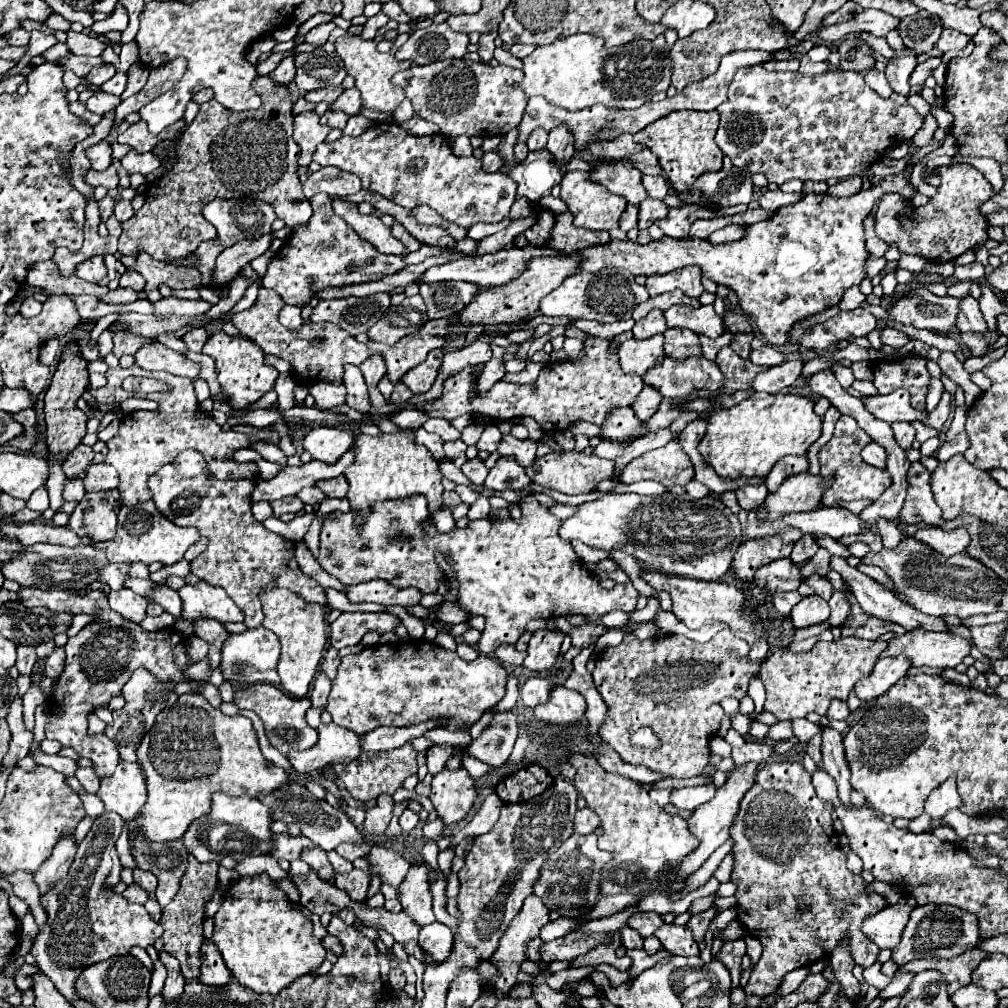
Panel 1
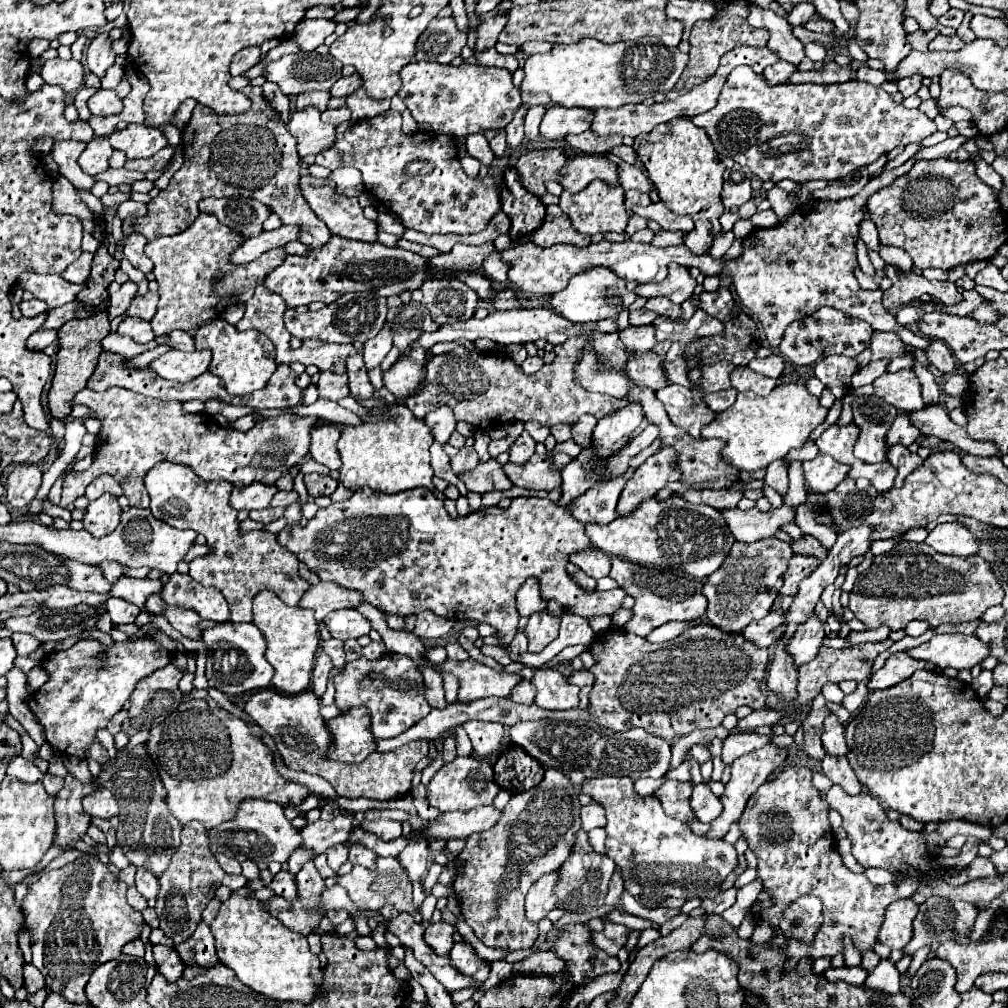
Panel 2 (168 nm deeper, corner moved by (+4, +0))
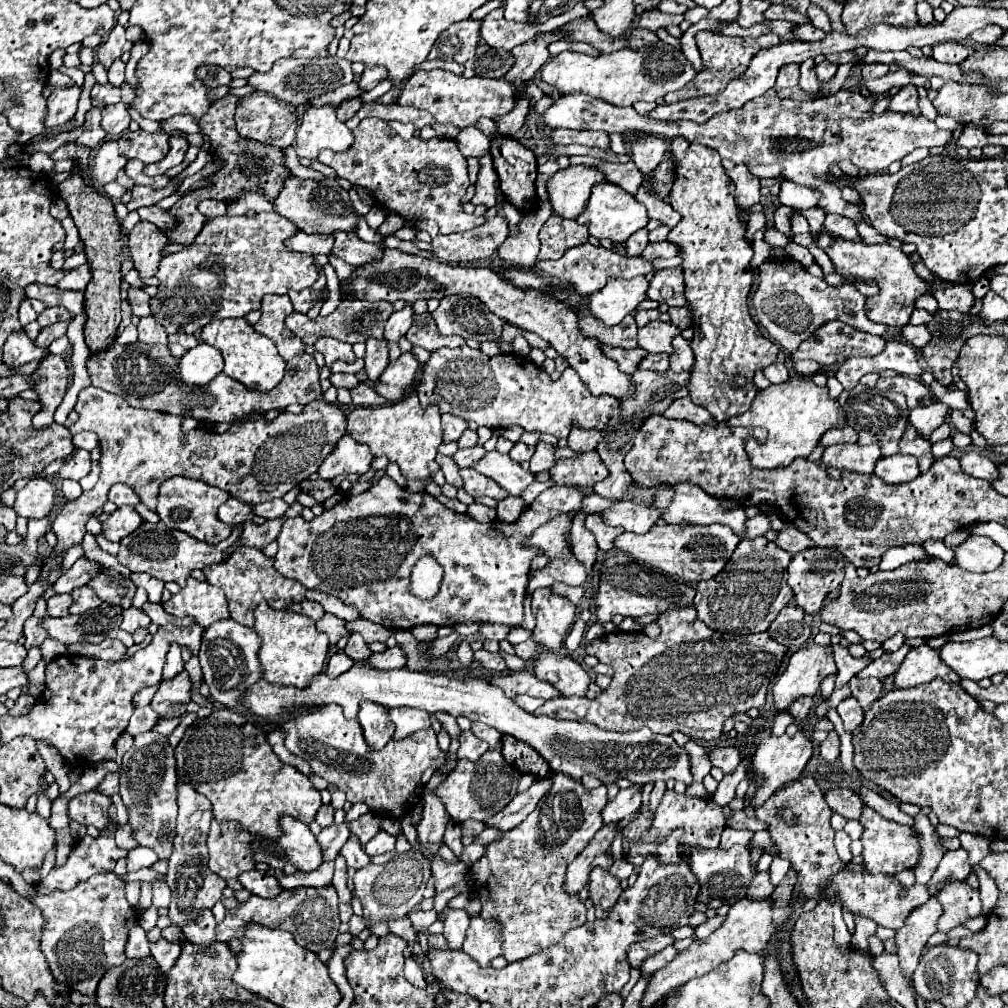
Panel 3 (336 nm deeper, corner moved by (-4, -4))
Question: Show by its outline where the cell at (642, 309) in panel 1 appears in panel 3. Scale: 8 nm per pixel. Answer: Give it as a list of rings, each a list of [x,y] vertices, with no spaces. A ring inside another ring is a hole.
[[[688,305],[684,307],[670,307],[670,317],[672,317],[672,323],[680,329],[686,329],[686,327],[692,327],[692,311],[688,311]]]

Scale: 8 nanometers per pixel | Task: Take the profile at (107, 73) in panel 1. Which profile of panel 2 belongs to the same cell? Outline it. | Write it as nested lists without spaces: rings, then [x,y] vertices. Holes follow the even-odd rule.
[[[102,33],[98,35],[88,51],[86,51],[86,63],[88,63],[88,69],[92,73],[96,73],[98,77],[104,77],[106,71],[114,65],[114,57],[116,53],[110,49],[110,41],[108,41],[108,33]]]

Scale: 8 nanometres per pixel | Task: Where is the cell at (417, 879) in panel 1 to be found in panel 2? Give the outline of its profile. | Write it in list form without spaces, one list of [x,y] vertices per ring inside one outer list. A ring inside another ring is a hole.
[[[424,841],[408,843],[408,847],[398,855],[400,865],[408,873],[410,885],[422,881],[424,873],[428,871],[428,857],[430,857],[430,851],[428,851],[428,843]]]

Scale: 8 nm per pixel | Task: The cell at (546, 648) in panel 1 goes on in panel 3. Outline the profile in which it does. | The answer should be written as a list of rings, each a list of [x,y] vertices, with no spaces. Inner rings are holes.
[[[550,587],[536,589],[532,593],[532,605],[536,609],[532,639],[548,651],[560,651],[562,641],[576,619],[576,607],[566,597],[556,595]]]

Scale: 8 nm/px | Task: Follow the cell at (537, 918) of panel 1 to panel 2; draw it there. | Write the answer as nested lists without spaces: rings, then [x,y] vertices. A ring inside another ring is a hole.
[[[556,871],[544,875],[530,887],[526,895],[526,915],[530,923],[540,923],[542,919],[546,919],[548,911],[556,907],[556,897],[552,893],[554,883],[556,883]]]

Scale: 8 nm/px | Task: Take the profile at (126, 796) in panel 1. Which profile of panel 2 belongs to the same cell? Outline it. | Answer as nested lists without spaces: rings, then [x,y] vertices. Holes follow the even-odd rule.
[[[98,787],[94,793],[86,795],[82,799],[82,805],[84,805],[84,811],[90,817],[110,819],[110,817],[116,817],[118,815],[118,803],[116,803],[112,791],[106,789],[106,787]]]

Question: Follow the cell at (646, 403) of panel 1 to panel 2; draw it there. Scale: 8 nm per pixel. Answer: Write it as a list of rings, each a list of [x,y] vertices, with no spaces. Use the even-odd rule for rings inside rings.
[[[628,403],[626,407],[598,419],[594,429],[594,445],[598,447],[598,455],[610,457],[614,455],[632,435],[632,431],[644,419],[644,411],[640,411],[640,403]]]

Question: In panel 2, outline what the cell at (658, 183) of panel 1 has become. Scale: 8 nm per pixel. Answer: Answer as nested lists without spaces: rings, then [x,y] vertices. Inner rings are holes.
[[[620,163],[618,165],[620,171],[620,185],[628,191],[628,189],[636,189],[636,191],[652,191],[652,183],[646,177],[646,173],[630,163]]]

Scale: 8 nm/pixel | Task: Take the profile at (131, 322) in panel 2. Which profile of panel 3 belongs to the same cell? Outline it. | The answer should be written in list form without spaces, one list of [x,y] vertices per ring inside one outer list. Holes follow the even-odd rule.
[[[142,317],[138,323],[138,335],[142,343],[168,343],[168,333],[162,325],[154,321],[154,317]]]

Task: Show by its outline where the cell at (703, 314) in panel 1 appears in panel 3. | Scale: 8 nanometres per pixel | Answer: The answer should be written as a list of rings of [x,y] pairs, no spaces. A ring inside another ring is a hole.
[[[676,337],[672,345],[674,345],[674,353],[670,355],[670,369],[674,373],[692,371],[692,367],[694,367],[694,353],[690,349],[690,341],[686,341],[684,337]]]

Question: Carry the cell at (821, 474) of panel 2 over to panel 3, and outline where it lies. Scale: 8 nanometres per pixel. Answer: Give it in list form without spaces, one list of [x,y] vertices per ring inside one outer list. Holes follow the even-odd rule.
[[[854,443],[854,445],[828,447],[820,461],[828,467],[830,475],[834,479],[838,479],[840,471],[844,471],[844,469],[856,471],[856,473],[872,473],[878,459],[880,459],[880,445],[878,443],[872,443],[868,447]]]

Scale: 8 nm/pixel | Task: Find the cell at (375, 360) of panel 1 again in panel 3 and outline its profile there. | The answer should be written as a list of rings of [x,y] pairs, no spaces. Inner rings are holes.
[[[410,303],[404,309],[394,311],[386,323],[386,329],[384,329],[386,341],[398,341],[408,331],[408,327],[412,325],[412,317],[414,317],[414,311],[412,311]]]

